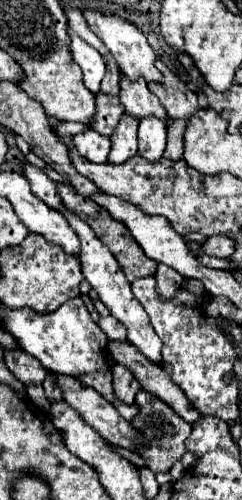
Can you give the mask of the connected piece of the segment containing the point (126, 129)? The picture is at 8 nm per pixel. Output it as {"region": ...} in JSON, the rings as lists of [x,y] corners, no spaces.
{"region":[[[124,115],[120,119],[120,125],[112,133],[112,149],[108,155],[108,163],[124,163],[132,155],[138,153],[138,143],[136,143],[136,131],[138,131],[138,119]]]}

